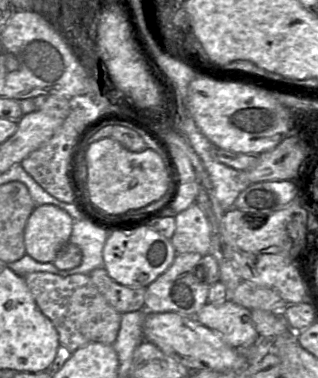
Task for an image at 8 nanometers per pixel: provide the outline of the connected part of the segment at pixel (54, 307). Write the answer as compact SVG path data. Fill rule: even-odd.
M48 272L24 275L40 311L52 322L58 332L60 345L73 353L93 342L112 345L120 328L121 314L101 295L88 274L60 276Z

